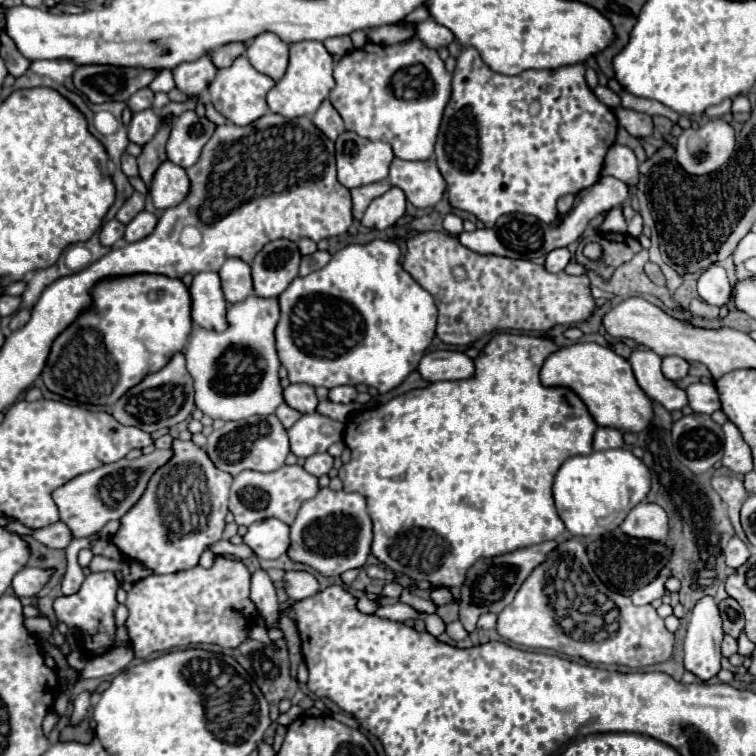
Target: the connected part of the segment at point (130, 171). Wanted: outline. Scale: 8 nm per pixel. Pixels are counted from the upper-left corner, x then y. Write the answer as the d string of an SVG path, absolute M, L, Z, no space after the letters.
M128 152L122 154L122 172L126 176L138 176L138 166L136 166L136 158L130 156Z

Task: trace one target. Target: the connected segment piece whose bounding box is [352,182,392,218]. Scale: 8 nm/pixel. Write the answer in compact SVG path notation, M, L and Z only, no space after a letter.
M374 182L374 184L368 184L368 186L360 186L360 188L354 188L352 190L352 202L354 202L354 218L362 218L362 212L366 210L366 206L382 196L384 192L388 192L392 188L390 182Z

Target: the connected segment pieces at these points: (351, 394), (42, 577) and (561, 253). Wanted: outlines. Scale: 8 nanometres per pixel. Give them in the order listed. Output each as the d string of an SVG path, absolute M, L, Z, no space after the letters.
M336 386L330 390L330 400L332 402L342 402L342 404L348 404L348 402L354 402L356 400L356 388L354 386Z
M22 568L12 580L12 590L18 598L36 596L42 590L42 586L48 582L50 574L52 574L50 570L42 568Z
M562 248L562 250L552 250L548 256L546 256L546 270L548 272L560 272L560 270L564 270L566 266L568 266L568 262L570 262L570 252L566 250L566 248Z

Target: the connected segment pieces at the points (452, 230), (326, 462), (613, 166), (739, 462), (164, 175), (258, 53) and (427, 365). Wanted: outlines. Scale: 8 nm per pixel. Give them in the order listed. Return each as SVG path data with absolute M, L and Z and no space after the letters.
M449 213L443 220L443 228L449 234L460 234L462 232L462 220L458 216L454 216L454 213Z
M322 452L322 454L314 454L310 458L306 458L306 464L304 464L304 470L310 472L312 476L320 478L324 474L328 474L332 470L332 456L328 452Z
M614 144L610 148L610 154L606 154L606 166L604 166L602 174L604 176L616 176L622 182L626 182L628 186L636 186L638 176L640 176L636 154L628 146Z
M726 422L722 426L724 436L726 436L726 446L724 446L724 458L722 464L730 468L736 474L746 474L752 470L752 452L750 446L746 446L742 434L738 434L738 428L732 422Z
M166 160L154 174L150 196L156 208L166 210L178 206L186 198L188 188L190 188L190 180L186 176L186 170Z
M266 32L252 40L246 50L246 58L258 72L270 76L272 80L280 80L288 66L288 44L276 34Z
M436 350L428 352L418 364L418 372L422 378L436 380L464 380L474 376L474 360L464 352L454 350Z

